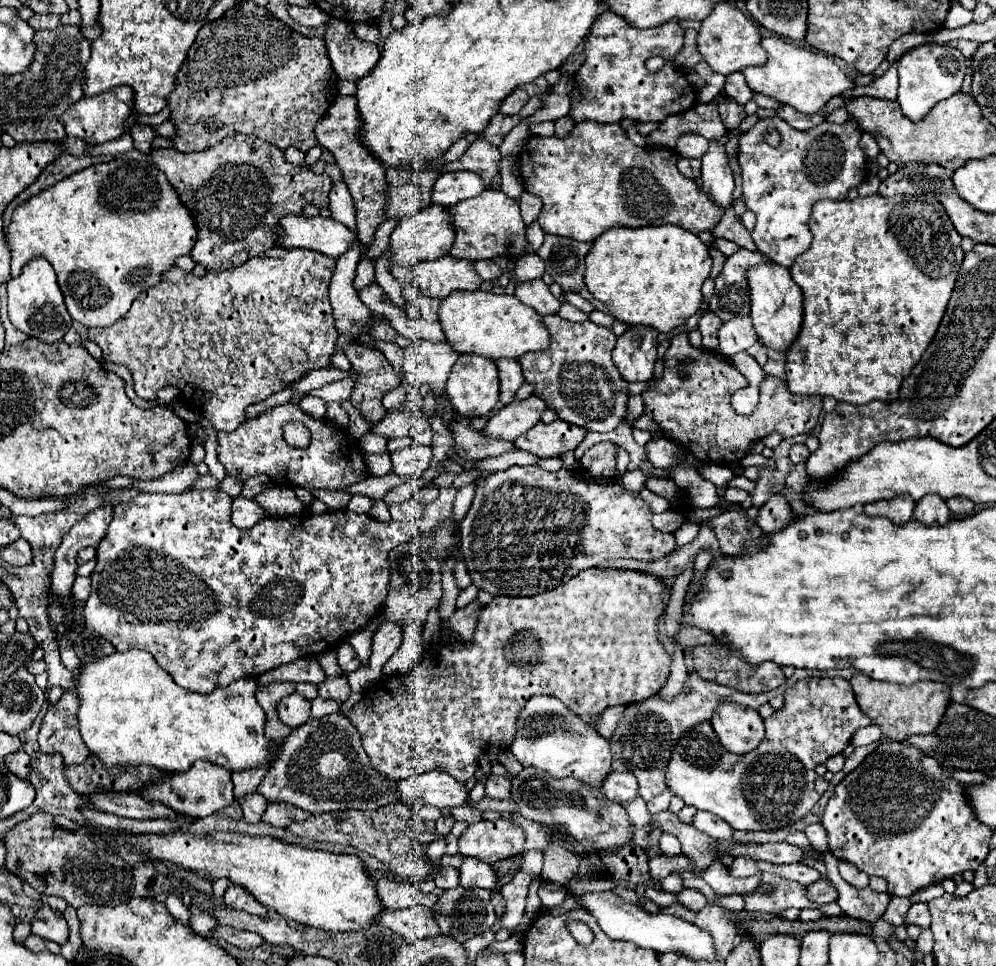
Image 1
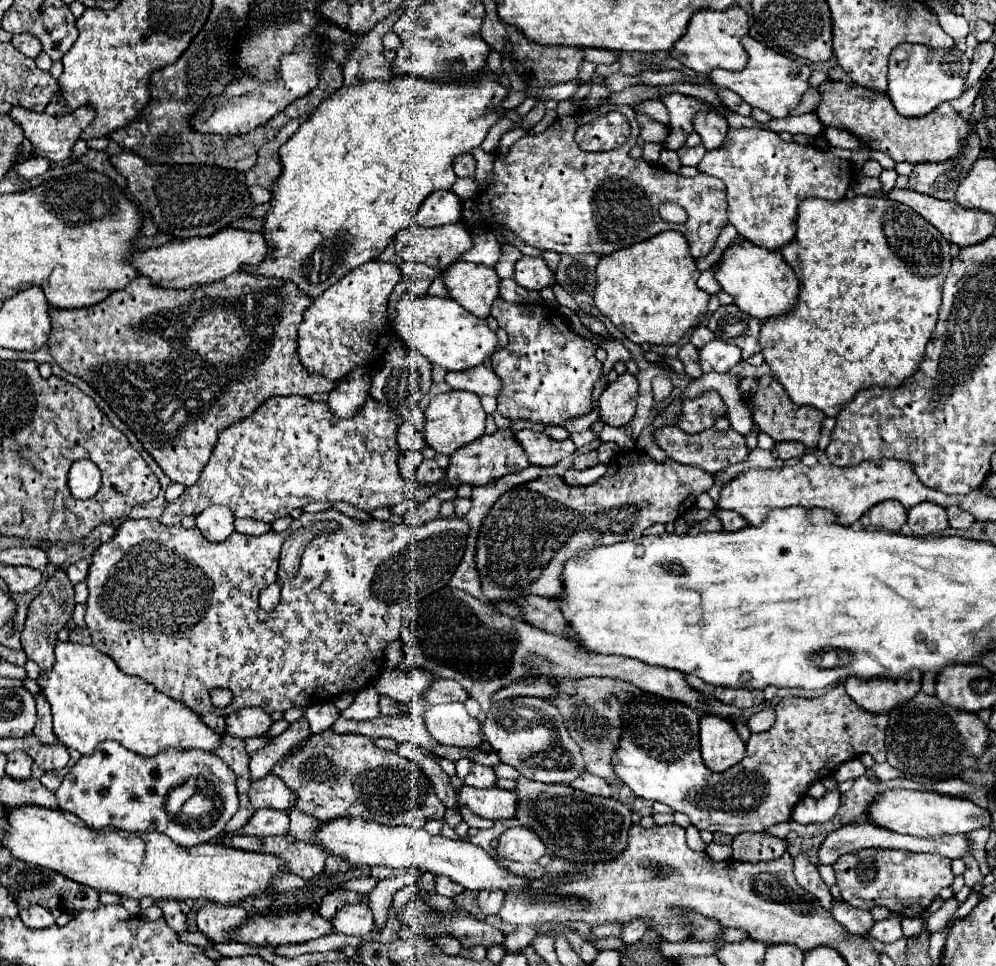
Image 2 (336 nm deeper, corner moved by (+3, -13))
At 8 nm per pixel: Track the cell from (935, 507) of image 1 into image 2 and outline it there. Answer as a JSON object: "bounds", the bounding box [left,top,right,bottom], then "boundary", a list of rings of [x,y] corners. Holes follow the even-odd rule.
{"bounds":[908,503,948,537],"boundary":[[[918,503],[908,509],[908,527],[916,537],[928,537],[948,527],[946,509],[936,503]]]}

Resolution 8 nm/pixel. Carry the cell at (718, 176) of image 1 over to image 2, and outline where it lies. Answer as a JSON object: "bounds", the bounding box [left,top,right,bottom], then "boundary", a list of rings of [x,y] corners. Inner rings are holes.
{"bounds":[692,109,728,149],"boundary":[[[700,109],[692,125],[696,125],[696,133],[702,137],[702,145],[706,149],[722,147],[726,139],[726,131],[728,131],[728,123],[722,115],[718,115],[712,109]]]}

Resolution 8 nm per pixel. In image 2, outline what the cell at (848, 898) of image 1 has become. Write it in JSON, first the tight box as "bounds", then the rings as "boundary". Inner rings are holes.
{"bounds":[870,917,902,943],"boundary":[[[892,917],[892,919],[886,919],[886,921],[876,921],[870,935],[878,941],[884,941],[884,943],[894,943],[902,937],[902,927],[900,927],[900,919],[898,917]]]}

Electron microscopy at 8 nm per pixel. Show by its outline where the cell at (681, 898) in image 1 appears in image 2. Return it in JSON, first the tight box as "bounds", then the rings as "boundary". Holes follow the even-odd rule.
{"bounds":[620,921,646,945],"boundary":[[[640,921],[626,923],[626,925],[622,925],[620,939],[622,939],[626,945],[630,945],[630,943],[636,943],[636,941],[642,937],[642,929],[646,929],[646,927],[644,927],[644,923],[640,923]]]}

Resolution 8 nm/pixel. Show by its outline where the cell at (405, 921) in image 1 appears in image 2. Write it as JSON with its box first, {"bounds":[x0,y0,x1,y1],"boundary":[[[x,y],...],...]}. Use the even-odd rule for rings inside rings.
{"bounds":[332,901,374,935],"boundary":[[[362,901],[340,909],[340,913],[336,913],[336,917],[332,919],[332,925],[338,933],[344,935],[368,935],[374,927],[374,919],[366,901]]]}

